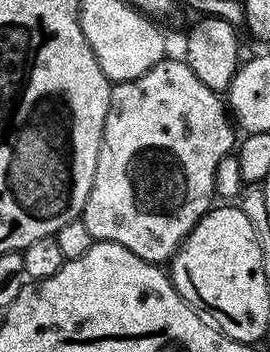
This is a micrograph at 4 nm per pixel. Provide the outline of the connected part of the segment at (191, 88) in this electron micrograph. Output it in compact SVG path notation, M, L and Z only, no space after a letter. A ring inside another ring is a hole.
M173 56L167 57L165 60L154 65L148 72L144 72L144 76L140 76L136 80L117 83L110 91L108 116L106 117L104 132L102 133L102 151L96 160L96 180L92 180L92 192L88 192L88 200L86 201L85 208L82 210L81 222L88 224L88 232L92 232L92 236L97 241L115 242L124 248L128 248L133 254L140 256L146 262L153 262L155 264L162 264L162 254L166 254L168 256L164 256L164 264L169 263L170 259L174 257L174 253L178 251L179 246L182 245L182 241L189 236L192 228L206 215L207 210L211 209L212 203L215 201L214 177L216 176L216 168L221 158L235 149L236 138L234 142L233 129L235 130L235 127L232 125L231 115L228 113L220 94L212 88L206 87L200 78L196 76L196 73L192 72L192 68L189 67L189 64L185 60L178 59L177 62ZM152 142L166 144L170 148L170 216L146 216L146 214L140 214L136 208L130 208L130 204L132 204L132 192L130 192L130 184L128 184L128 178L126 178L126 164L128 164L128 160L130 160L130 156L132 156L132 152L136 148L148 146Z

